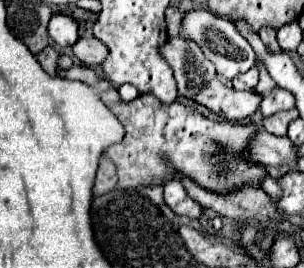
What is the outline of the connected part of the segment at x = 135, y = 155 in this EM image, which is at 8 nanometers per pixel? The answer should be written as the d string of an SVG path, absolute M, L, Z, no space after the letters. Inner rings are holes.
M72 66L68 70L58 68L58 76L68 80L80 80L92 86L102 102L124 124L124 140L104 152L116 166L118 188L122 190L160 184L172 178L174 172L182 172L206 190L228 194L234 188L246 186L250 180L258 180L260 176L264 176L264 170L260 166L242 160L242 150L256 130L252 124L230 126L230 122L214 122L180 102L162 104L152 94L144 94L126 104L108 80L96 76L96 72L86 66Z

